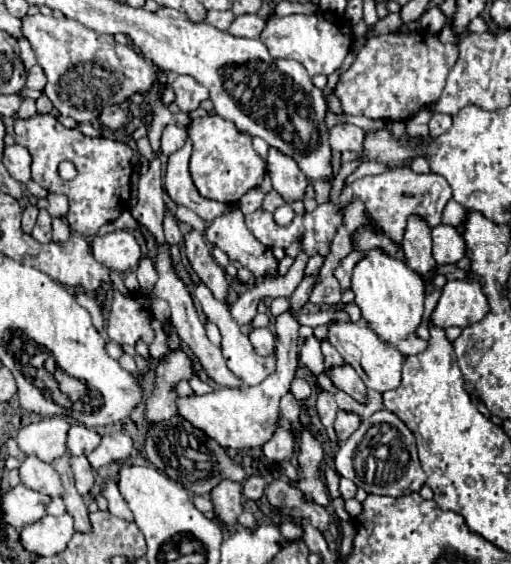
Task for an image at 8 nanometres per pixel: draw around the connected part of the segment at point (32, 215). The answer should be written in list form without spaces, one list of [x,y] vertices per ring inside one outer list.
[[[27,206],[25,210],[23,210],[23,232],[27,232],[27,234],[31,234],[31,230],[33,230],[33,226],[35,226],[35,220],[37,220],[37,206]]]

